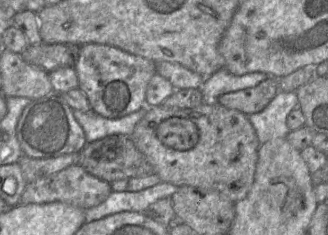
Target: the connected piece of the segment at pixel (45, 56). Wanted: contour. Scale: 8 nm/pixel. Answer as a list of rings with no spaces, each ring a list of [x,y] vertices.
[[[45,44],[29,45],[21,54],[28,64],[51,72],[63,67],[74,67],[79,57],[79,45]]]

